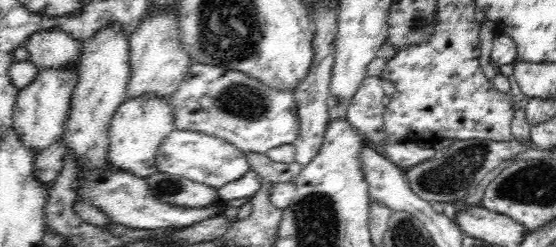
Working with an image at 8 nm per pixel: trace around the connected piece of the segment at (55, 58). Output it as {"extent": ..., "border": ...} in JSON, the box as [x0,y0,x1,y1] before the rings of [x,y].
{"extent":[23,31,81,69],"border":[[[36,31],[23,43],[27,59],[38,69],[66,68],[68,62],[77,65],[81,44],[64,31]]]}

